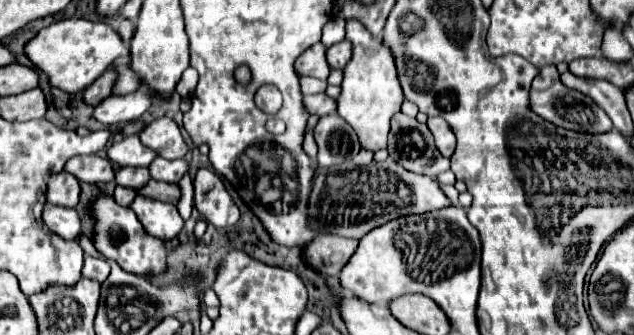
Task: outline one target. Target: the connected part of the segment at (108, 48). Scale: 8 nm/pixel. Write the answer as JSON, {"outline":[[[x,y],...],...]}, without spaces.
{"outline":[[[68,18],[42,28],[30,42],[24,44],[24,52],[30,62],[46,74],[52,88],[60,88],[68,94],[84,90],[98,74],[118,58],[128,58],[128,50],[122,44],[120,34],[106,22],[92,22],[82,18]]]}

